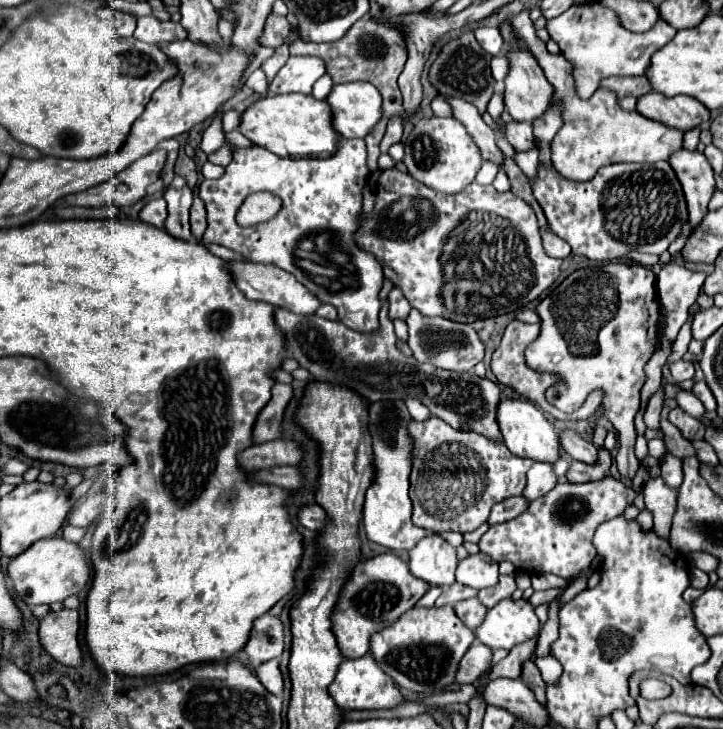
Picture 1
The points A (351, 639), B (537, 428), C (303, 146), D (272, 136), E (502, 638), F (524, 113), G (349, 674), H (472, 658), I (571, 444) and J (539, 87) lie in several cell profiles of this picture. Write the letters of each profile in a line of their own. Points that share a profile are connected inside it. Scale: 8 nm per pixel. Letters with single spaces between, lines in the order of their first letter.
A
B
C D
E
F J
G
H
I

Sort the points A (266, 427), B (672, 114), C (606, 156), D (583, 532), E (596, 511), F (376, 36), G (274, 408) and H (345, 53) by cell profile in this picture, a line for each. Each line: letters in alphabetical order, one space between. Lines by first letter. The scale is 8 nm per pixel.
A G
B
C
D E
F H

